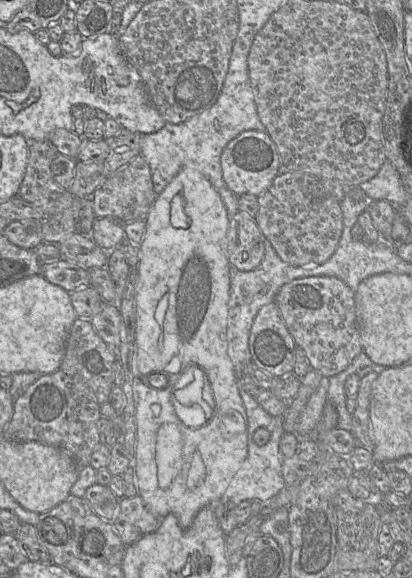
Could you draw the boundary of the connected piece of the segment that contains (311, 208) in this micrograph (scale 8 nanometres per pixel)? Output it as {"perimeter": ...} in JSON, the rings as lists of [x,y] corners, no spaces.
{"perimeter":[[[281,171],[275,177],[271,186],[258,197],[258,213],[255,219],[280,259],[294,266],[327,261],[336,250],[343,230],[339,201],[325,190],[321,180],[302,171]]]}

